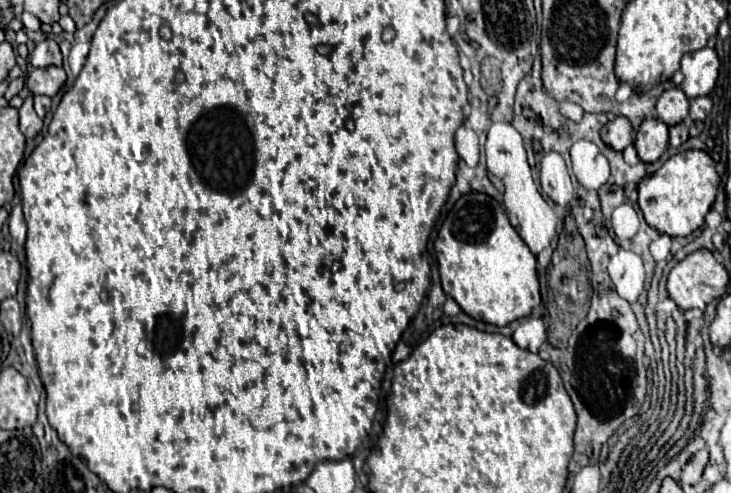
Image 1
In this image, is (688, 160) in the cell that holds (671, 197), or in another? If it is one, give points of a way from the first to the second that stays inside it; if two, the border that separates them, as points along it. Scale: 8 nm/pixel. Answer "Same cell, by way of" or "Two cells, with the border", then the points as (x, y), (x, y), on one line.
Same cell, by way of (686, 182)

